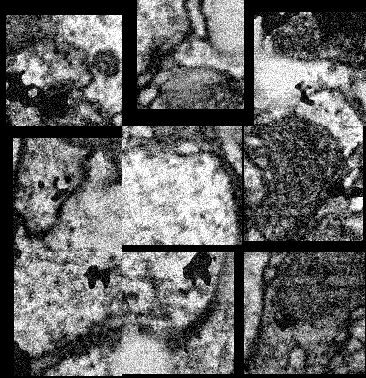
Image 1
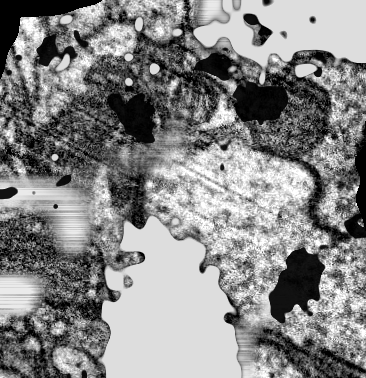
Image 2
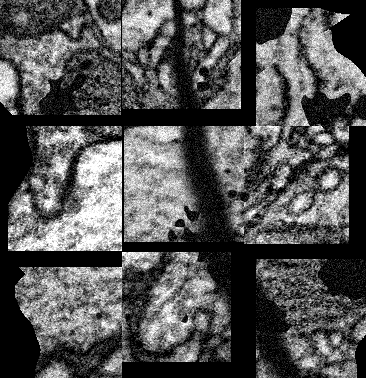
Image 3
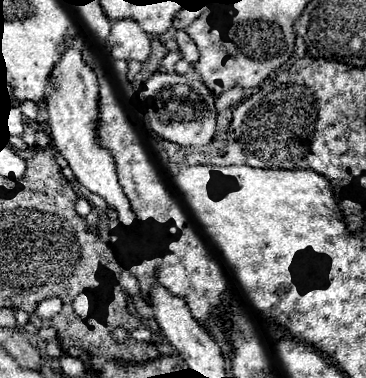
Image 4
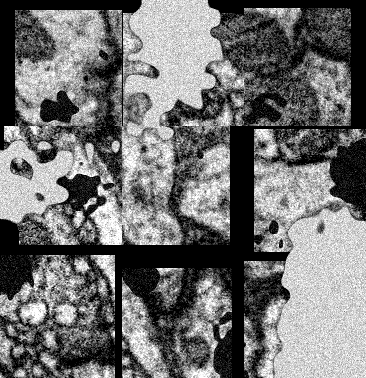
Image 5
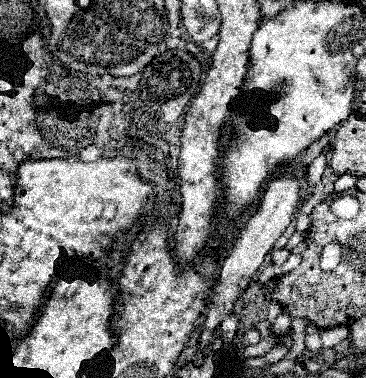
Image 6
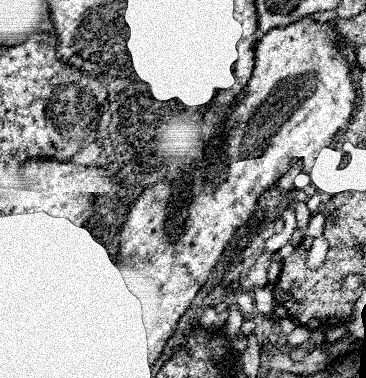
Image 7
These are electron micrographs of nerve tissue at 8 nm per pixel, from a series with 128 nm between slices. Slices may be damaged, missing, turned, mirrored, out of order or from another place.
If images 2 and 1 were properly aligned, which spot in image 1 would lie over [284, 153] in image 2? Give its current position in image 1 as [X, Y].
[89, 146]

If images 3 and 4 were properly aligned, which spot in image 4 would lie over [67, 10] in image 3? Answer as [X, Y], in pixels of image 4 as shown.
[315, 43]

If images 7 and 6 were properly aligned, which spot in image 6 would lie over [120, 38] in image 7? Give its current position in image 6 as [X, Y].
[105, 40]

